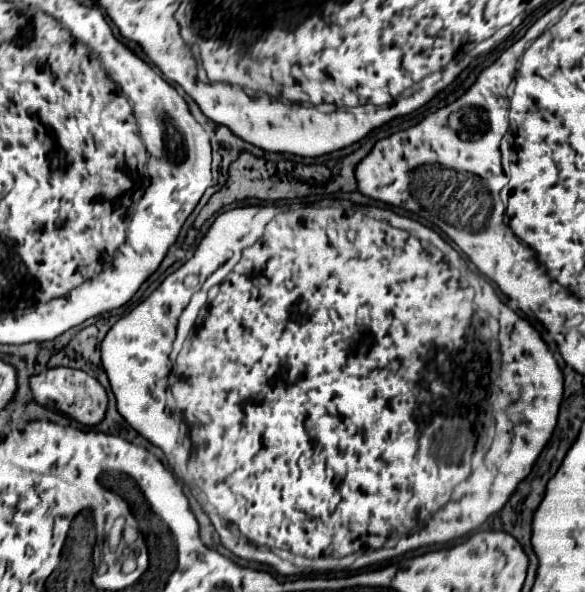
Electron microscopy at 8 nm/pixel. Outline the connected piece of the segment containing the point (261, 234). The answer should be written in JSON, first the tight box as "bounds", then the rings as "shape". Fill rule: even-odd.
{"bounds":[101,200,563,576],"shape":[[[325,200],[325,202],[301,204],[301,206],[295,204],[295,206],[287,206],[279,212],[277,212],[277,208],[279,206],[245,206],[245,208],[233,208],[233,210],[217,216],[215,222],[211,224],[209,232],[205,234],[205,238],[197,246],[197,252],[193,254],[193,258],[187,260],[175,274],[167,276],[163,280],[163,284],[147,300],[137,304],[127,316],[123,316],[119,322],[113,324],[113,328],[107,332],[107,336],[101,344],[101,360],[103,360],[103,368],[105,368],[109,382],[111,382],[111,390],[117,398],[117,410],[149,442],[161,440],[163,436],[167,436],[169,428],[175,428],[175,424],[171,424],[171,412],[165,412],[167,378],[173,370],[169,356],[176,337],[178,318],[183,312],[183,308],[189,304],[191,294],[195,292],[195,290],[185,288],[183,278],[189,274],[197,274],[199,282],[205,282],[231,256],[241,254],[241,250],[247,248],[247,250],[243,250],[241,262],[235,264],[235,268],[225,276],[225,280],[219,286],[213,286],[209,290],[209,298],[207,298],[207,306],[205,306],[207,316],[199,318],[197,328],[191,334],[191,338],[187,340],[185,348],[181,350],[181,354],[177,358],[177,368],[175,368],[177,378],[187,382],[185,396],[177,400],[179,408],[181,408],[181,428],[187,436],[189,452],[191,452],[191,464],[187,464],[187,474],[185,474],[183,482],[191,488],[193,496],[197,492],[209,504],[213,504],[217,508],[215,510],[213,506],[207,506],[207,504],[203,506],[207,516],[211,518],[219,538],[221,538],[221,544],[227,550],[231,550],[235,556],[239,556],[243,560],[251,560],[251,562],[269,564],[277,570],[278,574],[283,576],[302,575],[316,571],[335,571],[335,558],[359,552],[359,550],[369,550],[369,548],[383,550],[385,542],[393,534],[401,536],[401,514],[405,516],[405,502],[407,502],[407,508],[409,506],[413,508],[413,502],[409,504],[411,490],[415,494],[415,502],[419,502],[419,506],[423,504],[425,514],[419,514],[419,520],[411,520],[411,524],[405,522],[405,528],[415,526],[415,524],[419,526],[425,520],[427,522],[423,528],[419,528],[420,532],[419,530],[407,532],[407,536],[401,536],[393,548],[387,548],[391,558],[397,558],[405,552],[411,552],[411,550],[417,550],[421,547],[442,545],[451,541],[452,538],[453,540],[463,538],[477,530],[490,516],[499,512],[507,504],[507,500],[515,492],[517,484],[531,472],[533,462],[537,460],[539,452],[543,450],[543,444],[547,444],[547,440],[551,438],[551,432],[557,424],[559,404],[561,404],[561,396],[563,396],[563,374],[561,374],[553,354],[549,352],[547,344],[541,340],[539,332],[527,320],[517,316],[509,306],[505,306],[499,300],[495,287],[489,280],[483,276],[473,276],[465,264],[467,272],[463,272],[463,278],[469,278],[469,288],[467,288],[467,282],[461,278],[459,270],[453,270],[447,264],[447,262],[453,262],[453,264],[466,262],[465,259],[443,236],[441,237],[440,233],[417,220],[400,215],[392,209],[377,206],[370,208],[368,205],[354,206],[349,200],[333,200],[333,202]],[[471,288],[475,301],[472,322],[471,298],[469,298]]]}

